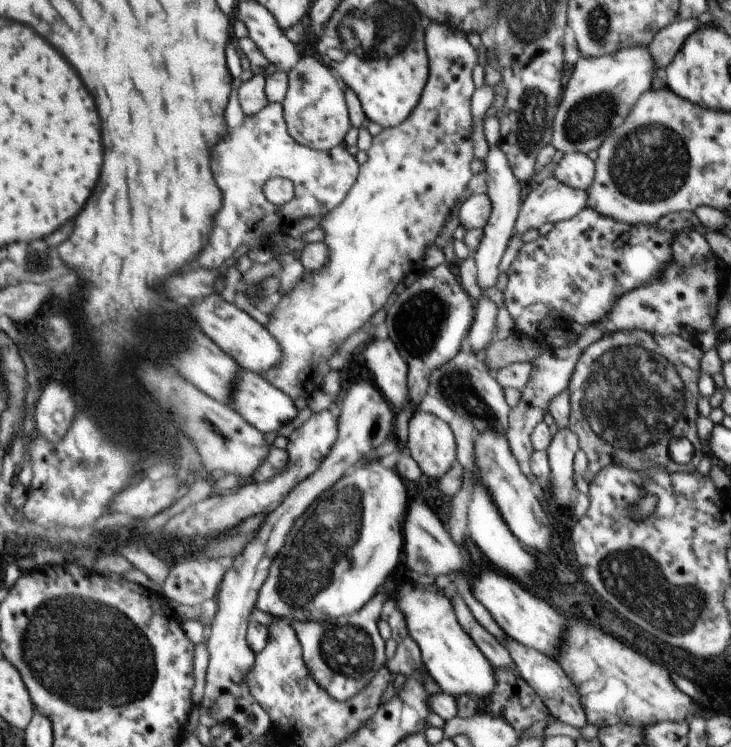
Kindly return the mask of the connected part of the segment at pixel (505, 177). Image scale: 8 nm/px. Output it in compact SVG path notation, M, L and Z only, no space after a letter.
M488 148L487 157L483 160L485 173L489 179L489 190L487 193L489 204L491 206L490 217L483 228L480 245L473 256L477 267L478 288L495 286L497 275L497 264L501 260L503 251L506 249L508 238L512 234L513 223L515 222L519 207L522 204L522 198L525 192L525 186L517 182L516 178L508 169L504 154L498 149Z

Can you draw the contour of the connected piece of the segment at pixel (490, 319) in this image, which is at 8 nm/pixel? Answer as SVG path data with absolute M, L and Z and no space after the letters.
M481 298L477 301L477 314L465 338L465 346L474 353L481 348L485 349L494 337L495 315L498 306L493 302Z

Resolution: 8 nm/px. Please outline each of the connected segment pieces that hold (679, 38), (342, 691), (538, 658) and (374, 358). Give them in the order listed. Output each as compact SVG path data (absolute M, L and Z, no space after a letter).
M705 17L677 20L662 28L646 46L654 64L659 65L661 69L665 68L676 55L683 41L690 35L690 32L704 23L710 23L710 21Z
M386 594L375 595L370 602L353 615L343 615L337 619L311 619L293 621L292 627L302 641L304 660L314 679L328 692L335 701L344 701L357 695L371 677L379 672L385 662L385 642L381 640L377 628L381 604L387 599Z
M505 637L502 640L502 645L516 666L518 675L523 680L527 679L527 684L530 684L531 688L534 688L535 692L542 697L547 708L550 709L553 719L575 728L581 728L587 724L576 688L551 657L541 654L532 648L526 648L520 642L509 637Z
M389 338L371 340L363 350L363 358L365 358L365 366L369 370L369 378L375 380L375 387L383 392L383 396L387 396L387 400L391 400L395 410L404 407L409 402L407 386L409 366L398 352L398 347L394 344L394 341L389 340Z

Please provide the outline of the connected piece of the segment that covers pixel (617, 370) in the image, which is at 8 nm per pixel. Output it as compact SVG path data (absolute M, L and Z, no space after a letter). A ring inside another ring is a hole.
M633 329L622 330L591 343L574 368L570 379L568 399L570 415L566 426L578 438L578 448L587 458L587 469L581 483L589 482L592 477L609 465L627 466L641 470L647 467L660 467L668 473L693 473L705 458L704 446L696 431L698 419L697 380L699 380L699 360L703 352L697 344L681 339L679 335L660 337L658 334ZM673 438L686 438L693 446L694 458L685 464L673 462L668 455L668 444Z

